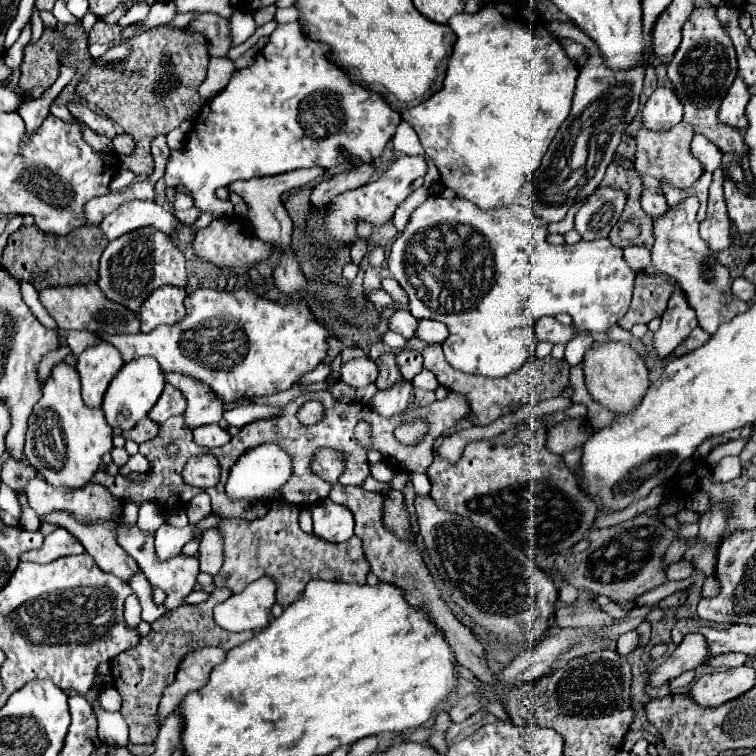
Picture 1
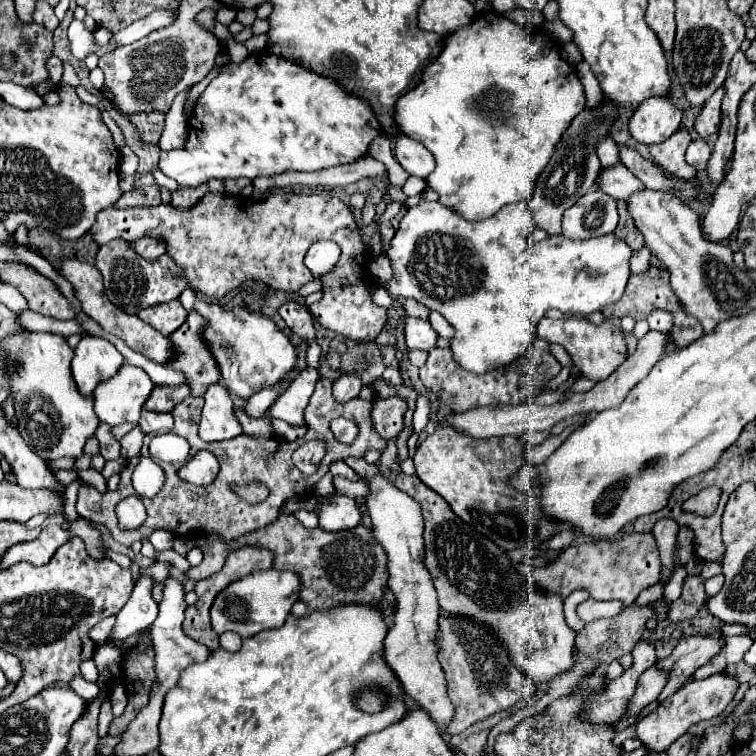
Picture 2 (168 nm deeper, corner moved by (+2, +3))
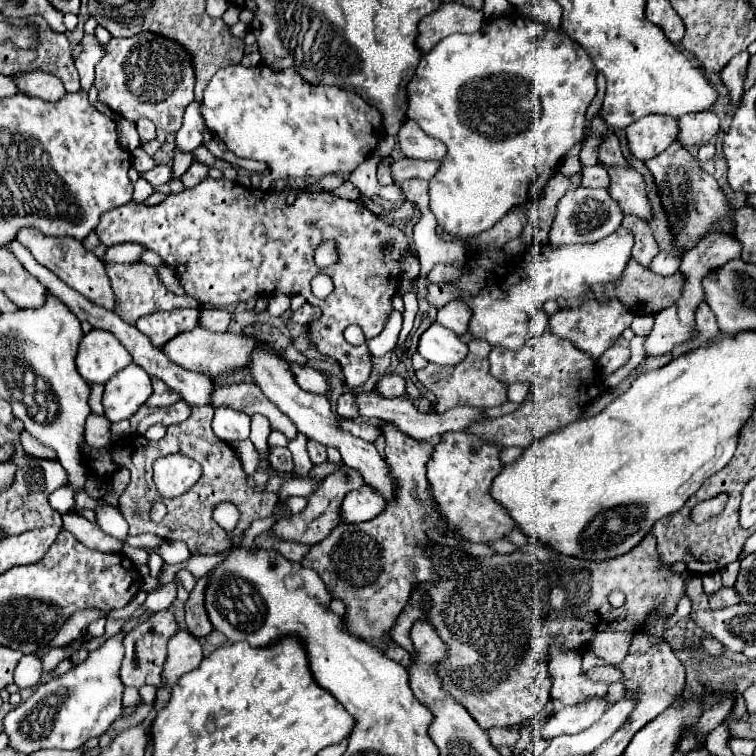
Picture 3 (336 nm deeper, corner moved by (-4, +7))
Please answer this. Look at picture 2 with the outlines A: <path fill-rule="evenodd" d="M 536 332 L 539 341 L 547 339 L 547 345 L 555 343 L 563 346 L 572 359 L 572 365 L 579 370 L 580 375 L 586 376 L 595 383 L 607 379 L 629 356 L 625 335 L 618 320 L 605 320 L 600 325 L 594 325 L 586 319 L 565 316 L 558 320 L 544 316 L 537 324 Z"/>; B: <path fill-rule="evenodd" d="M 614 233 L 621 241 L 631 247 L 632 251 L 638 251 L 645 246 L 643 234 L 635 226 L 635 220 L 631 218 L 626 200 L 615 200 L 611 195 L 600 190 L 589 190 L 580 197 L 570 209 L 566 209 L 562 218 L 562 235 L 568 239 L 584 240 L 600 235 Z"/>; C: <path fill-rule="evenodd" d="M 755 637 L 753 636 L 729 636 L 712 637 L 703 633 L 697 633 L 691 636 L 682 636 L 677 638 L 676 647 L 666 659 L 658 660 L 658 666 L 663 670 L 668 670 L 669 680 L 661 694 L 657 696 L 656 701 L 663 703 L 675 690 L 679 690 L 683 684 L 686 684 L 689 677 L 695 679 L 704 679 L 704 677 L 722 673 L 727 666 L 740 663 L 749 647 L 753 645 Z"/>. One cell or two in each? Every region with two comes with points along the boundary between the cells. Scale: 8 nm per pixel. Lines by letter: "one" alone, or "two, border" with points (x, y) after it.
A: one
B: two, border (618, 200), (618, 221), (612, 232)
C: two, border (726, 638), (721, 650), (710, 661), (699, 666), (692, 675)

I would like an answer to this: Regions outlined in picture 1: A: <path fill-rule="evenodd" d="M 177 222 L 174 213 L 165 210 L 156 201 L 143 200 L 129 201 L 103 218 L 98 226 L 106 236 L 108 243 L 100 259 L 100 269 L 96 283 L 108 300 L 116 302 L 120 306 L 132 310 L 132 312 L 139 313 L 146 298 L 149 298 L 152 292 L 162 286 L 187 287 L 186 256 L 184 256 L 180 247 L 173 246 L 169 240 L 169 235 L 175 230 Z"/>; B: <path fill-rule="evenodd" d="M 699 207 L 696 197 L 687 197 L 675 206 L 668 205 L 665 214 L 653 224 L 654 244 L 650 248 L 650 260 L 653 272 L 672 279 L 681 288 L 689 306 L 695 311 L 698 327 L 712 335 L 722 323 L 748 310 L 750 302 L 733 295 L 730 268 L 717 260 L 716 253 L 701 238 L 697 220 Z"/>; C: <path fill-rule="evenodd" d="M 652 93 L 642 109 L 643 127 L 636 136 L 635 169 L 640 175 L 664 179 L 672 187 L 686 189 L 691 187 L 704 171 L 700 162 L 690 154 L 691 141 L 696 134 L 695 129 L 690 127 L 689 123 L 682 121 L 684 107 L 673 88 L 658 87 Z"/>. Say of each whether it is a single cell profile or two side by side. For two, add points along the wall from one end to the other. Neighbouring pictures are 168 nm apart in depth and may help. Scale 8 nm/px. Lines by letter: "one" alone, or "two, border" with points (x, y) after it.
A: two, border (168, 235), (155, 227), (146, 226), (122, 233), (108, 242)
B: one
C: two, border (682, 121), (664, 131), (652, 131), (644, 127), (642, 128)

